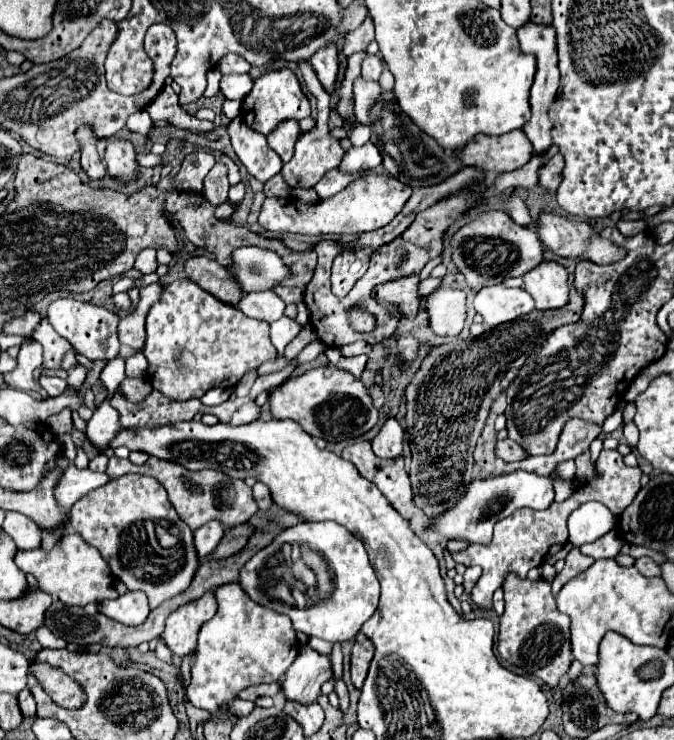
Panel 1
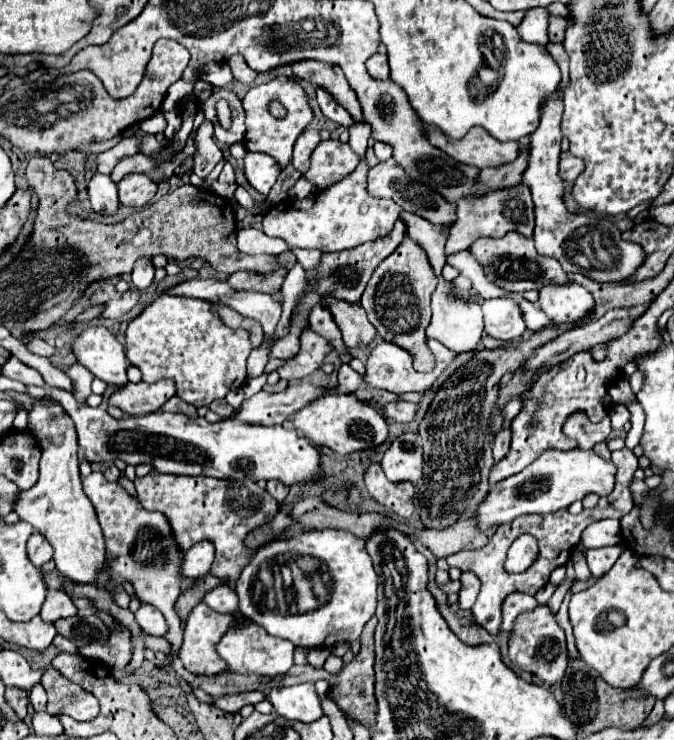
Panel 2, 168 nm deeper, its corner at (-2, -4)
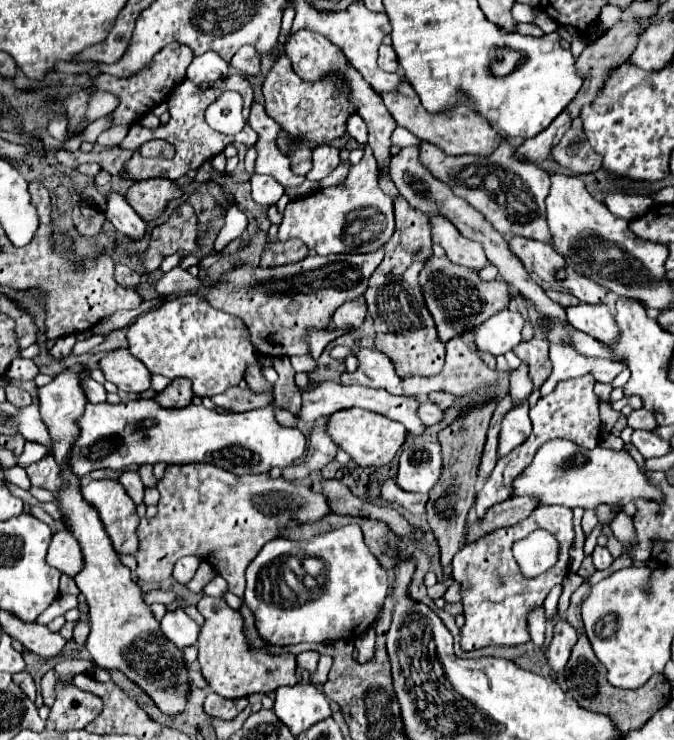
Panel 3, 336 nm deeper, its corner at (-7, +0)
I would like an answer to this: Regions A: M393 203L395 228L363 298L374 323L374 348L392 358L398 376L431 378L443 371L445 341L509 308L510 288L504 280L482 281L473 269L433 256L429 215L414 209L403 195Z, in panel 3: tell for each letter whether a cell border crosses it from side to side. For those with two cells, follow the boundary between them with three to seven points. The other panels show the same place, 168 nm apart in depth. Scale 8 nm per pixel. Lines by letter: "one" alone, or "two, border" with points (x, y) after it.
A: two, border (433, 256), (419, 273), (418, 280), (422, 285), (423, 299), (437, 333), (444, 342)

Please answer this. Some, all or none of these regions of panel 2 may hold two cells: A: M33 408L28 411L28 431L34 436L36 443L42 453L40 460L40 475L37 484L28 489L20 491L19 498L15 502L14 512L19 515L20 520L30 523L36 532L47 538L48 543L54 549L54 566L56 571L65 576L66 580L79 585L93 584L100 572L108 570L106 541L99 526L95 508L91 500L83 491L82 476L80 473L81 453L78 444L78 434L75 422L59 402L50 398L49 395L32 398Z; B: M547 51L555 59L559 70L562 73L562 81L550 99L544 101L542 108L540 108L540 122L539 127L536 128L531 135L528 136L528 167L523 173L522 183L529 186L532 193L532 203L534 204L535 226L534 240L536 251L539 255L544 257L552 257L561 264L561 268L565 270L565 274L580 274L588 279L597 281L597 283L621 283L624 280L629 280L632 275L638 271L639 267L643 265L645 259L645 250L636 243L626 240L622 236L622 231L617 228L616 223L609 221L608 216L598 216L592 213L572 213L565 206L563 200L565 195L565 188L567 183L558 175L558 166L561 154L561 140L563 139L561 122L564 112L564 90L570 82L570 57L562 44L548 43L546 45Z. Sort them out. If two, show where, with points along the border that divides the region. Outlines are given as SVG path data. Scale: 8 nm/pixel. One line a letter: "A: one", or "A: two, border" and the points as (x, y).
A: one
B: one

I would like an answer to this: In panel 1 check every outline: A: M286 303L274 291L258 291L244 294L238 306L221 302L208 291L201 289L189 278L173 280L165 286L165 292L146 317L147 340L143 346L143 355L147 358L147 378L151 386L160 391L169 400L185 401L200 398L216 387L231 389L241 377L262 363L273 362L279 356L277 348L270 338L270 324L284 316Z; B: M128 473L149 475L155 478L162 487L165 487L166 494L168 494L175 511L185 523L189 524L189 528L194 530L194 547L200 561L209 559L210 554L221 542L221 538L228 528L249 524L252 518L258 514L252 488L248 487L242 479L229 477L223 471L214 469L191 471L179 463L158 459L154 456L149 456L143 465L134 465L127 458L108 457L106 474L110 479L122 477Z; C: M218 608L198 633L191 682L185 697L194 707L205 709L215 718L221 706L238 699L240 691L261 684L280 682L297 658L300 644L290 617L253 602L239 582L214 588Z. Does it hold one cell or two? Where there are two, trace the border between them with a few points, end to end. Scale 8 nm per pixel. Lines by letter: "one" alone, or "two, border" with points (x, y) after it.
A: two, border (238, 305), (250, 317), (260, 318), (270, 323)
B: two, border (227, 528), (217, 519), (210, 519), (194, 530)
C: one

